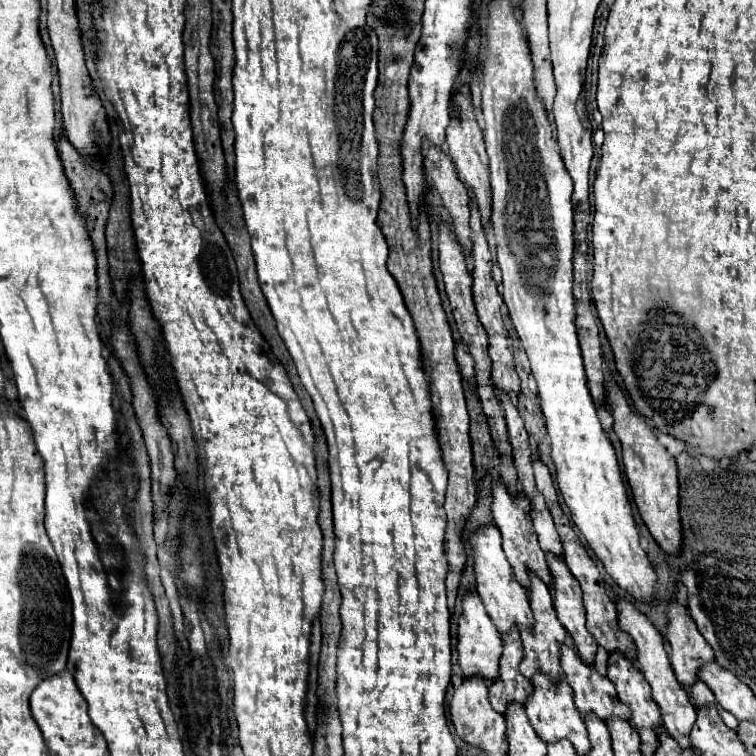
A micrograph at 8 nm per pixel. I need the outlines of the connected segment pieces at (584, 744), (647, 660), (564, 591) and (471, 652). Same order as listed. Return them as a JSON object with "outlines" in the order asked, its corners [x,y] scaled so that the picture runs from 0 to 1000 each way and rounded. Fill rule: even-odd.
{"outlines":[[[[709,888],[704,896],[704,906],[706,906],[706,914],[696,925],[693,938],[696,938],[696,946],[698,946],[706,967],[712,970],[712,975],[722,983],[733,983],[733,980],[741,980],[749,975],[759,985],[765,999],[775,999],[780,991],[780,980],[778,980],[778,970],[775,970],[772,954],[770,954],[770,946],[765,946],[765,938],[759,935],[757,914],[754,914],[751,903],[746,898],[738,898],[738,903],[733,903],[722,890]]],[[[817,790],[815,792],[815,806],[817,806],[817,824],[825,835],[831,835],[839,845],[839,853],[841,853],[841,864],[844,864],[844,882],[852,888],[852,896],[854,901],[860,903],[862,909],[862,922],[865,927],[870,930],[873,940],[876,940],[876,956],[881,962],[881,967],[902,985],[902,988],[915,988],[913,980],[910,980],[910,972],[915,967],[915,959],[921,954],[921,935],[913,930],[913,922],[907,917],[907,911],[897,903],[892,888],[889,888],[889,880],[884,874],[884,864],[878,858],[878,845],[873,840],[873,835],[862,827],[862,821],[847,811],[841,806],[841,800],[828,792],[828,790]]],[[[725,734],[725,750],[730,761],[730,792],[741,824],[757,840],[759,853],[775,877],[786,874],[788,851],[780,835],[775,835],[775,816],[770,803],[770,782],[754,753],[741,734]]],[[[619,779],[611,792],[611,813],[606,819],[606,877],[611,882],[614,896],[643,896],[643,898],[656,898],[659,893],[659,872],[664,864],[664,845],[659,832],[653,829],[648,813],[643,811],[635,787],[630,782]]]]}

